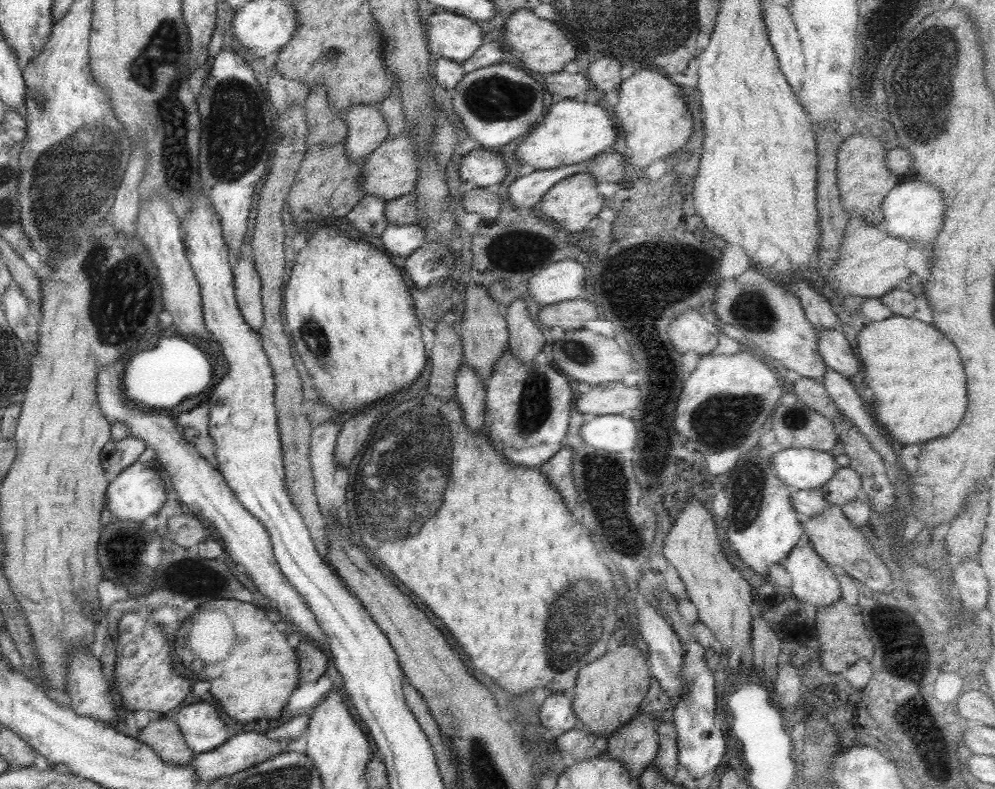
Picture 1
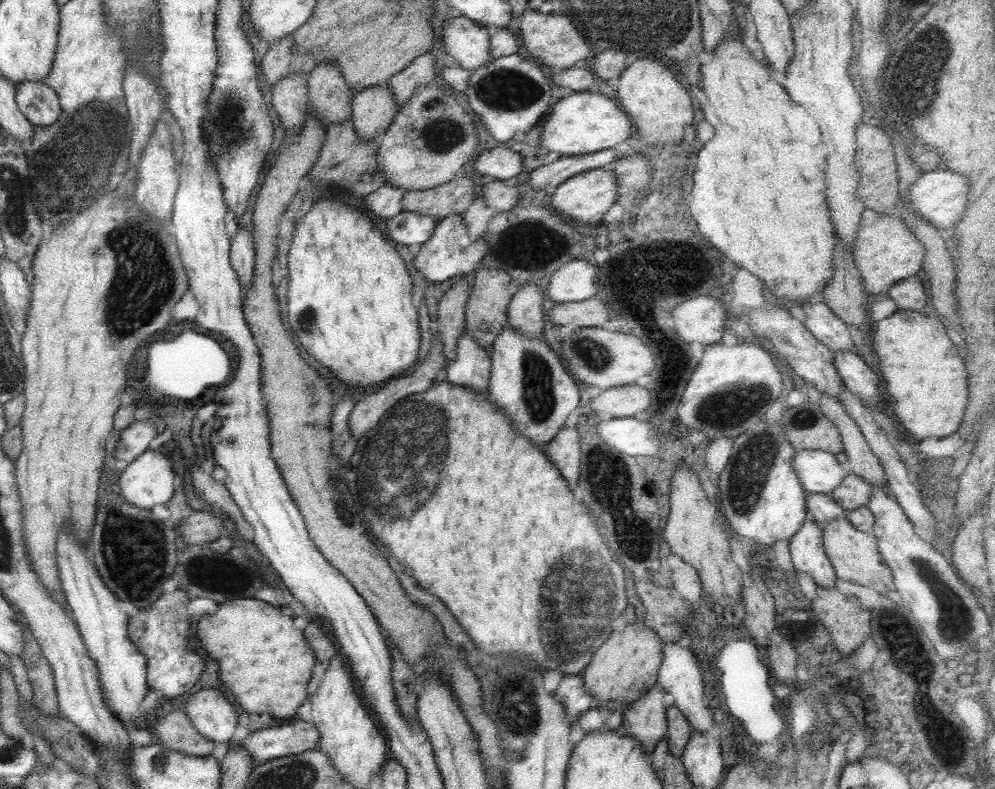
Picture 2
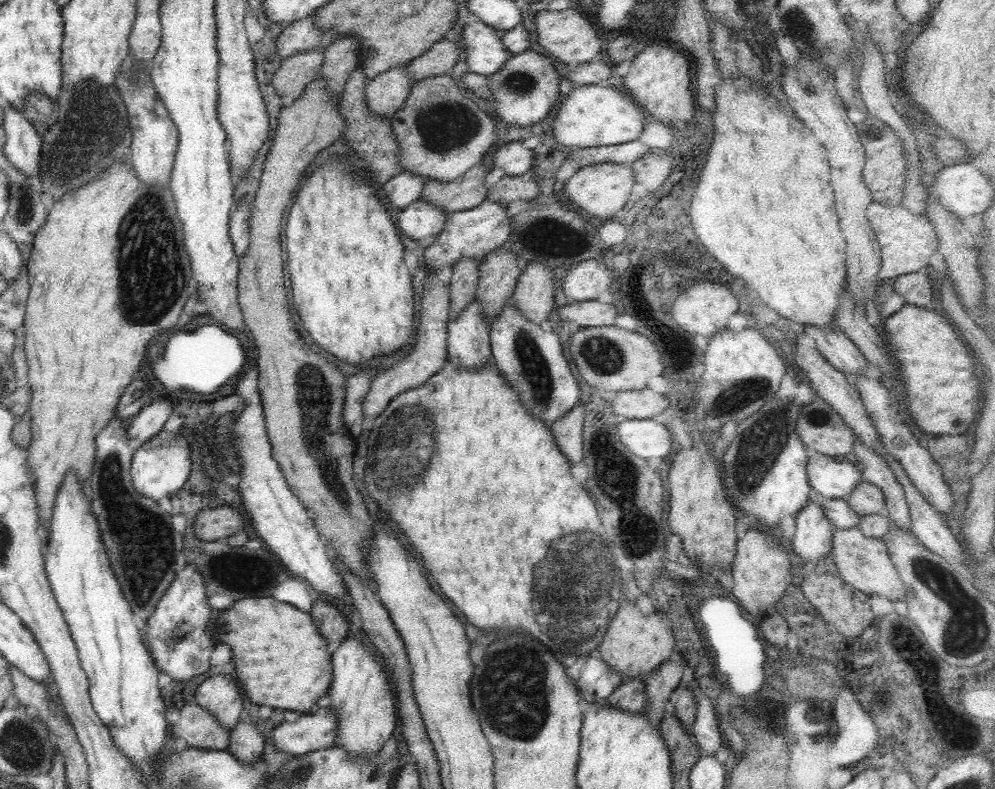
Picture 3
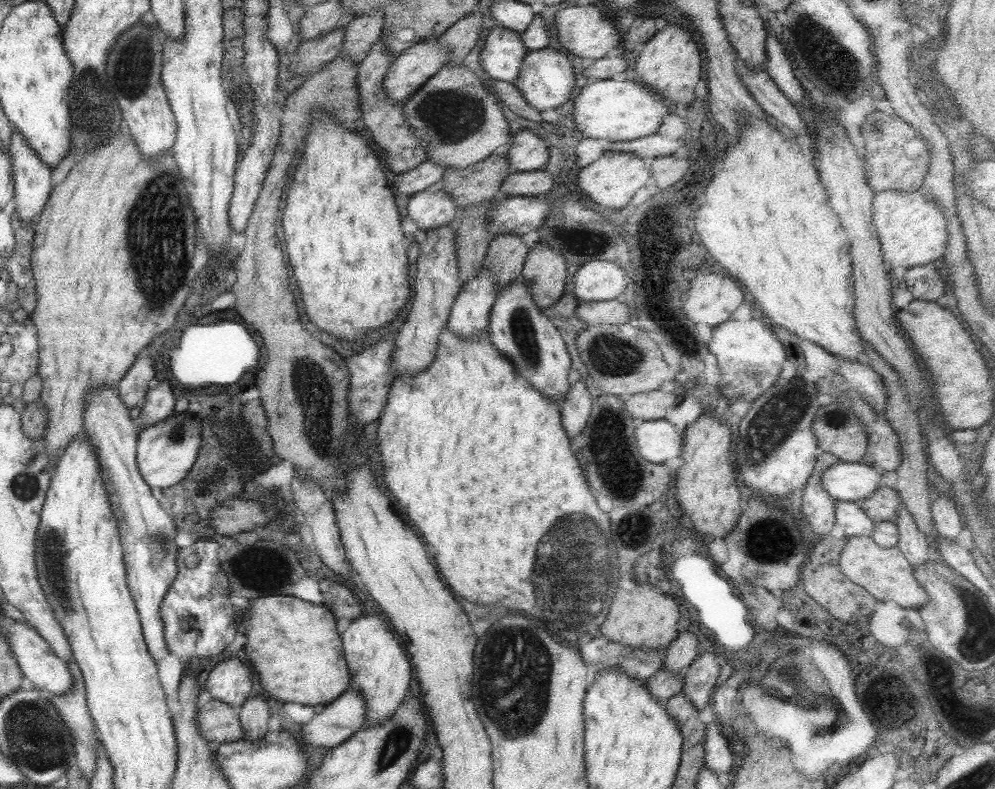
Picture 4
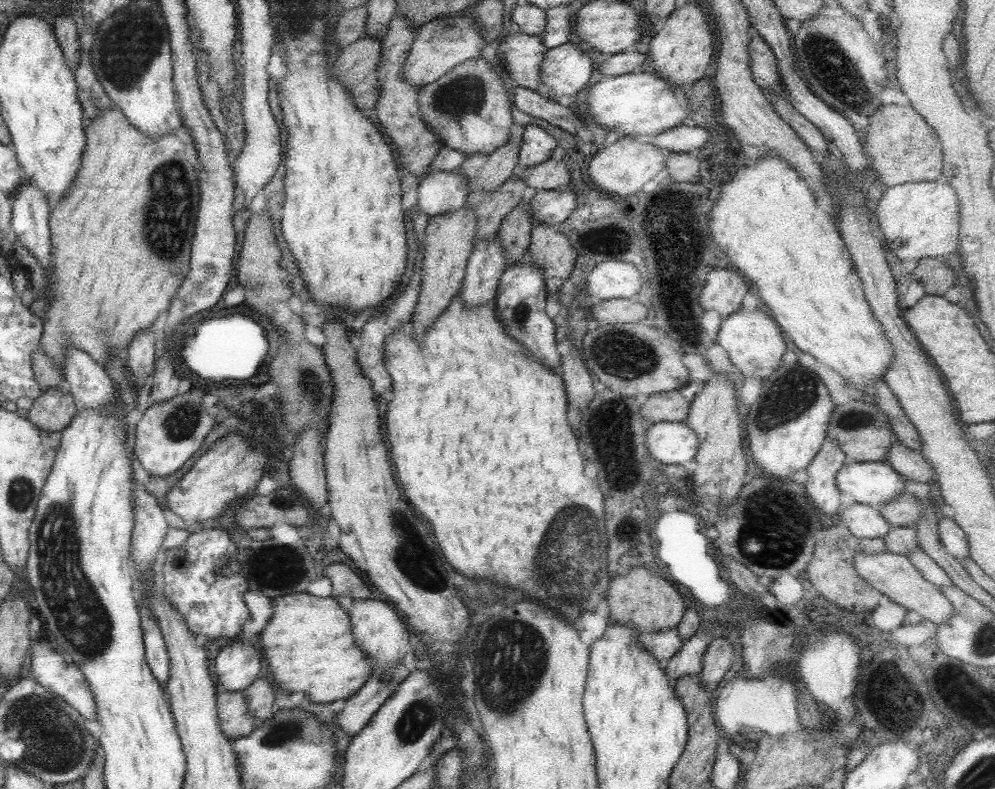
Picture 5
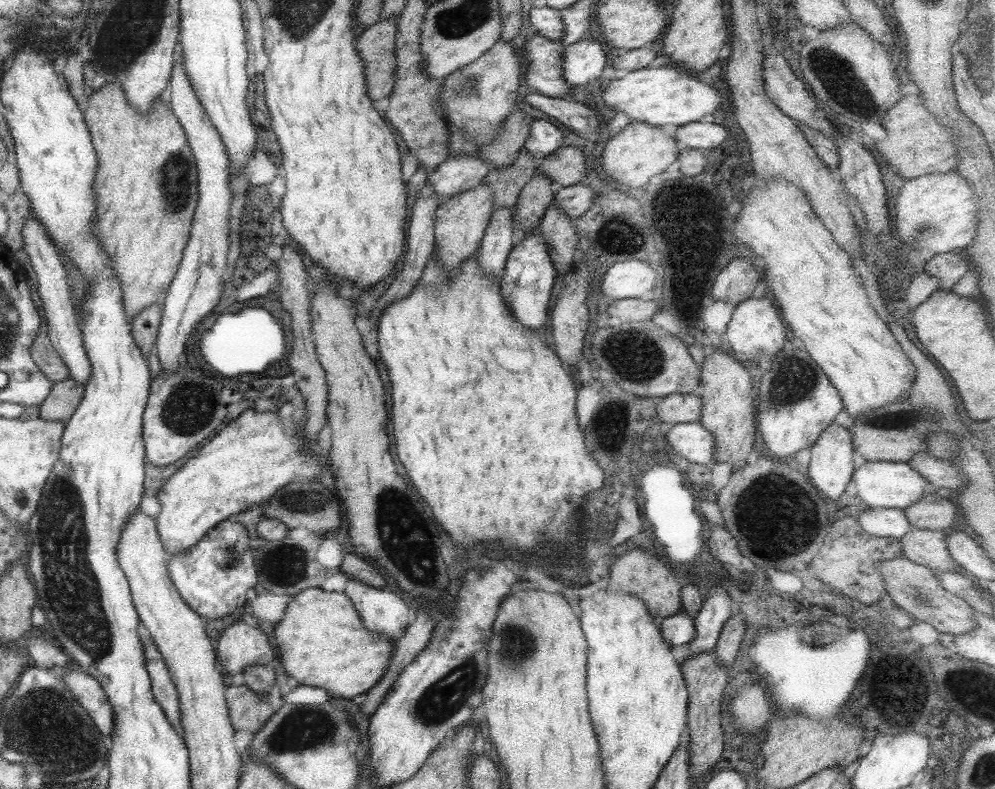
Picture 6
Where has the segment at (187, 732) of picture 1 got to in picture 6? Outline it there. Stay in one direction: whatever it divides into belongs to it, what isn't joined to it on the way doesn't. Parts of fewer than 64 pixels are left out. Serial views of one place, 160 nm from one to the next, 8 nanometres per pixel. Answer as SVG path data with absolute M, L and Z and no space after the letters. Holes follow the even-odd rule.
M239 619L220 633L215 654L225 674L233 677L253 664L269 666L275 648L259 625L251 626Z

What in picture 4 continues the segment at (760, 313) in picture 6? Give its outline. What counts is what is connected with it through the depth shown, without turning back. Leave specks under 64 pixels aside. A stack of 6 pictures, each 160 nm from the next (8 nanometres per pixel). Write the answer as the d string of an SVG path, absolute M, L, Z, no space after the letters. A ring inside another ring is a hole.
M729 318L714 326L711 340L707 342L707 351L715 356L715 364L719 368L718 389L728 402L736 398L749 403L755 400L773 386L778 379L781 364L785 362L785 350L776 340L773 329L755 318L747 322Z

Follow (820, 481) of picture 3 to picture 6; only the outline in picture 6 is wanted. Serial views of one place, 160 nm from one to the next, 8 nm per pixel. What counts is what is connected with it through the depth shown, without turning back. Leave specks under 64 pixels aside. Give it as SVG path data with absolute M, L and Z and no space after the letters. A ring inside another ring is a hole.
M865 461L863 465L853 469L851 482L855 486L855 494L861 500L861 507L867 509L899 509L908 507L921 495L927 494L923 491L923 486L928 482L921 479L921 474L915 468L911 468L907 463L901 461Z

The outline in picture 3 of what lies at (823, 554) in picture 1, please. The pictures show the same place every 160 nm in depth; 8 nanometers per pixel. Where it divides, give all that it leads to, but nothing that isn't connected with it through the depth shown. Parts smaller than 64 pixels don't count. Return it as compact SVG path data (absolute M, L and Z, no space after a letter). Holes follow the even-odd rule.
M884 513L860 515L853 528L834 529L830 540L832 563L840 579L867 596L879 596L884 600L904 600L904 584L899 580L893 563L889 560L882 536L888 531L890 522Z

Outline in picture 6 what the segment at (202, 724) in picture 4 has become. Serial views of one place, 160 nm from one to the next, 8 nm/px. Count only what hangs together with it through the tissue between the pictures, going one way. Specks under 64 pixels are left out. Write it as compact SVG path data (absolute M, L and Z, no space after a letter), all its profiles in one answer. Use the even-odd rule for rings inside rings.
M230 685L224 694L229 721L234 731L244 730L255 734L275 712L275 709L270 706L267 696L256 694L244 685Z

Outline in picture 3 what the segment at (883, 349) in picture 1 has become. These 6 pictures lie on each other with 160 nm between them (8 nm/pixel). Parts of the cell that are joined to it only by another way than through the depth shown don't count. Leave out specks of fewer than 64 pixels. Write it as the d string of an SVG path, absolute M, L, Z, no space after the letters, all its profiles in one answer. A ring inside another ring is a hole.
M917 271L904 274L894 279L893 290L904 302L904 305L888 316L883 321L883 333L886 342L889 343L891 354L895 358L896 372L899 382L903 384L903 404L908 416L911 416L917 430L925 434L933 435L961 435L968 426L973 424L975 414L979 408L976 406L977 377L973 372L974 367L971 359L971 351L959 338L951 322L943 315L927 307L933 298L931 281L926 273Z

